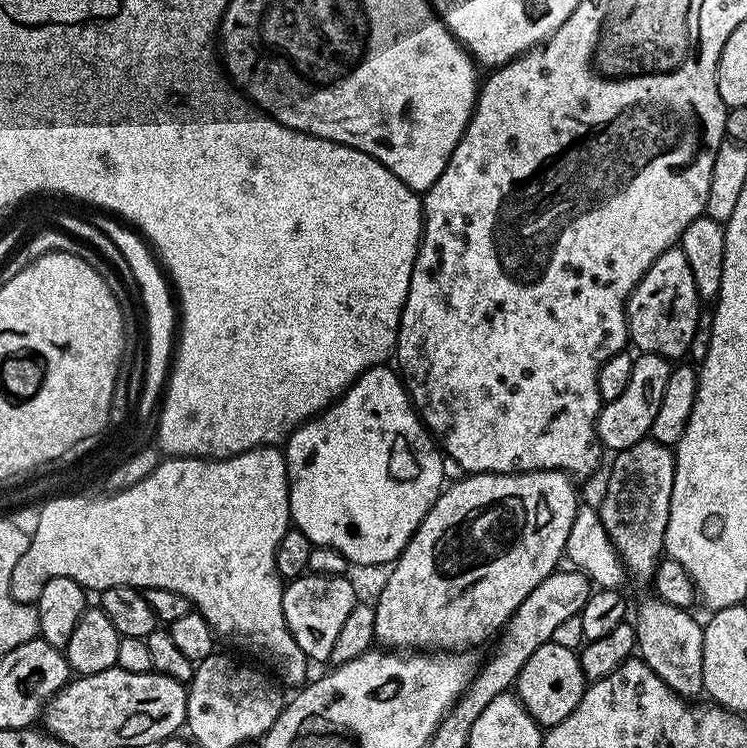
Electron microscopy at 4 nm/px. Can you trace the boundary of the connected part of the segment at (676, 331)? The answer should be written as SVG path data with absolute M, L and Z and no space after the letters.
M680 247L663 252L646 270L628 300L628 338L637 353L649 352L675 358L692 344L700 324L702 301L690 274L690 262Z

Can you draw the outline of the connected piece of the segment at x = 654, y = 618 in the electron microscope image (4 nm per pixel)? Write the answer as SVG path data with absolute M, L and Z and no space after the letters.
M649 594L640 604L636 612L634 627L636 629L636 647L639 659L645 660L680 696L696 698L704 692L704 679L702 678L702 642L704 630L701 621L692 617L693 613L686 608L670 606L665 600L655 594Z

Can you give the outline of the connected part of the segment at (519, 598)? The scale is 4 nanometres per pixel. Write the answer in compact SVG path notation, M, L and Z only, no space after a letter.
M474 472L459 478L453 484L451 481L432 503L406 550L391 565L392 573L380 597L374 600L376 640L384 643L381 645L385 649L446 652L475 649L475 644L491 641L518 606L530 598L530 592L557 571L565 559L566 538L570 538L570 526L574 526L578 507L576 488L572 485L575 483L567 472Z

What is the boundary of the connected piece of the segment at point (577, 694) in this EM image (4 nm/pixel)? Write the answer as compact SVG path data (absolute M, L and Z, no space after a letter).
M549 642L538 646L538 650L534 650L530 658L526 658L526 666L522 666L518 674L514 692L541 729L547 730L558 726L562 718L572 713L574 706L578 706L585 687L584 671L577 649Z

